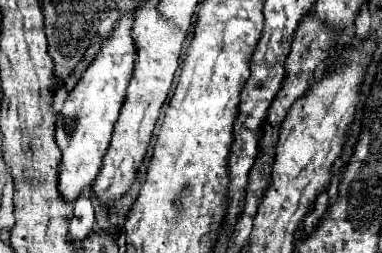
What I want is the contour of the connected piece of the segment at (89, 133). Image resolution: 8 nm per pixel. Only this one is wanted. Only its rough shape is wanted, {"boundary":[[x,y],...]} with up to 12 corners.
{"boundary":[[122,16],[58,114],[58,190],[102,168],[134,70]]}

